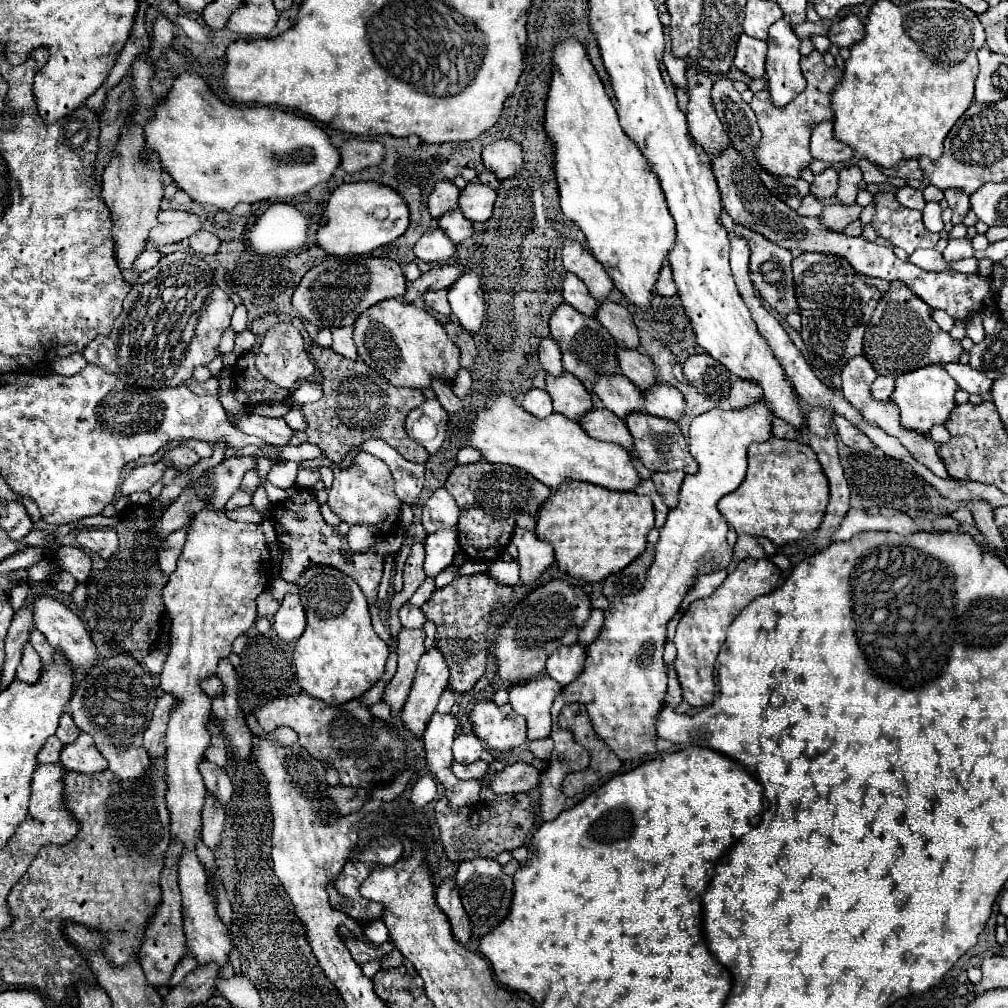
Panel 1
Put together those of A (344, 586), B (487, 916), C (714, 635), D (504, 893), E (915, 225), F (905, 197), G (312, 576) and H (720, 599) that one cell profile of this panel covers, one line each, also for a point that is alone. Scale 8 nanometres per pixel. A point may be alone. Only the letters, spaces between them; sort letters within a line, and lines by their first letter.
A G
B D
C H
E
F

